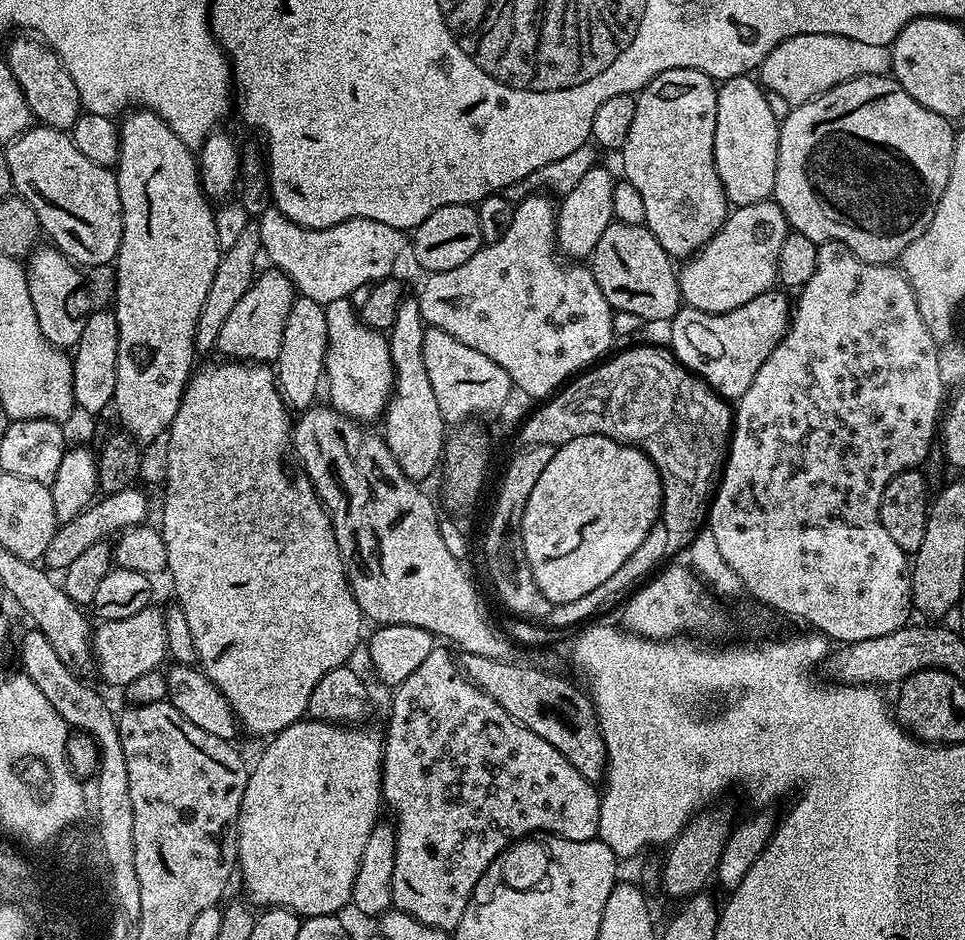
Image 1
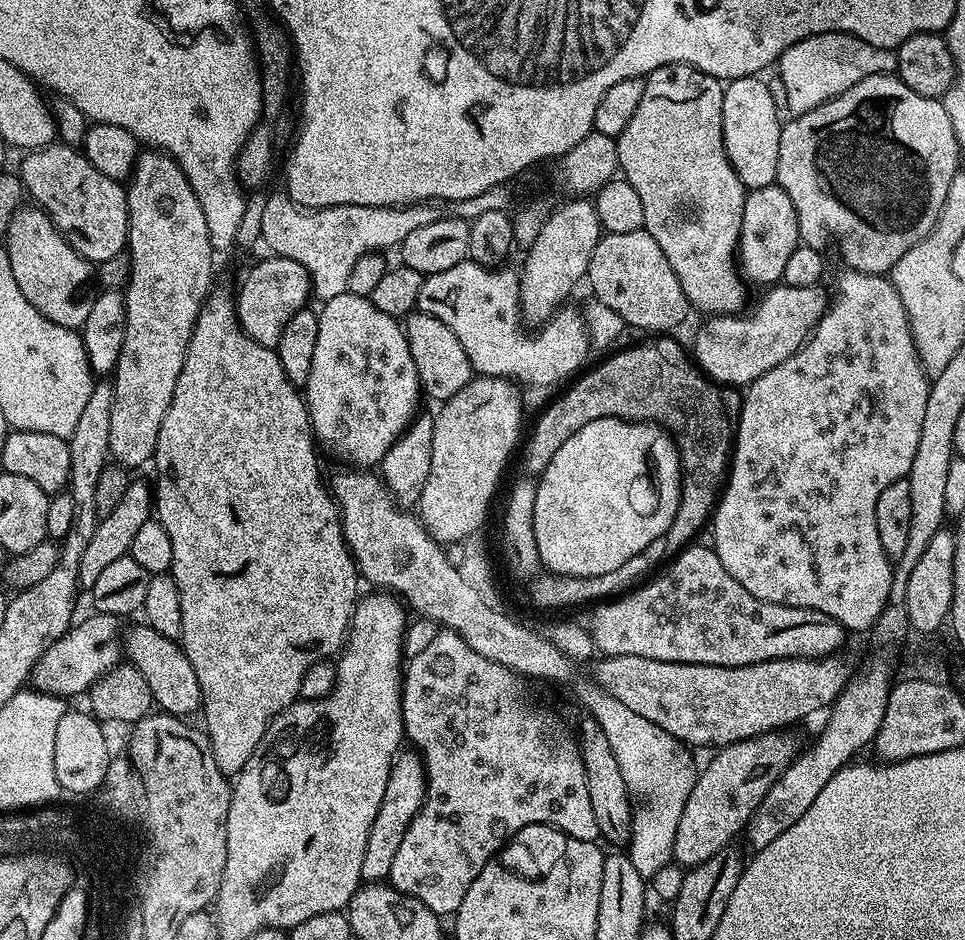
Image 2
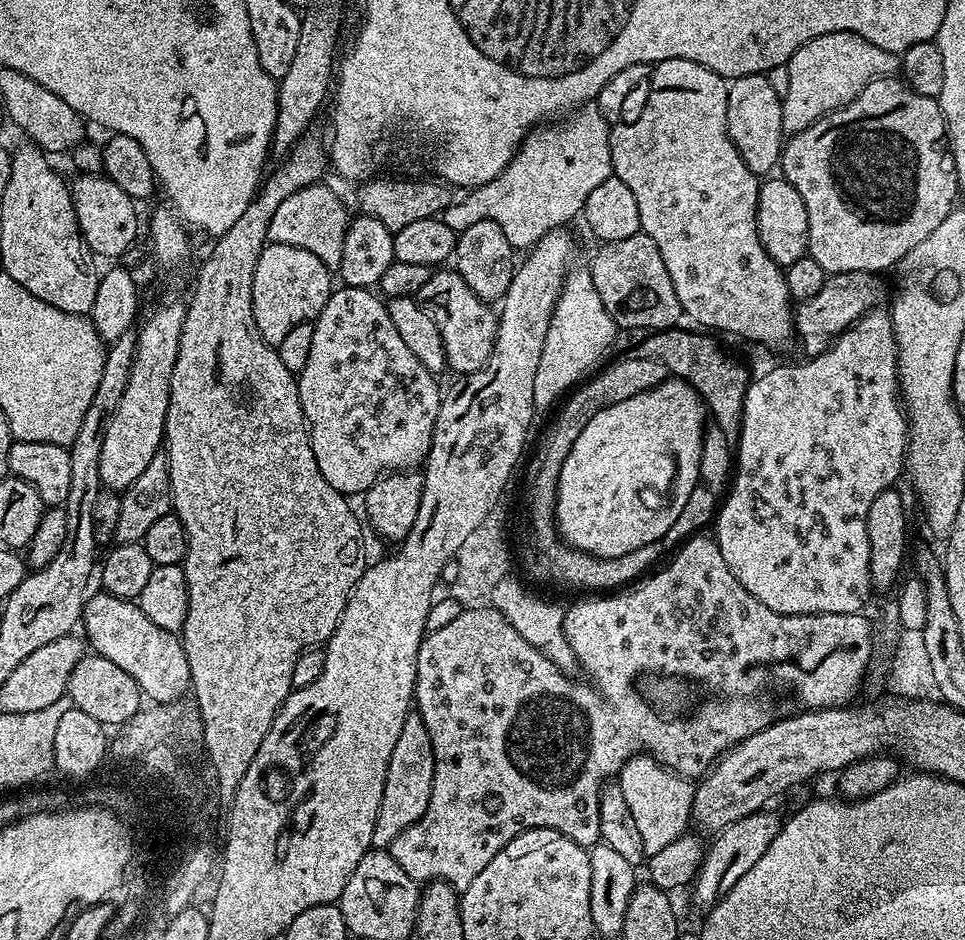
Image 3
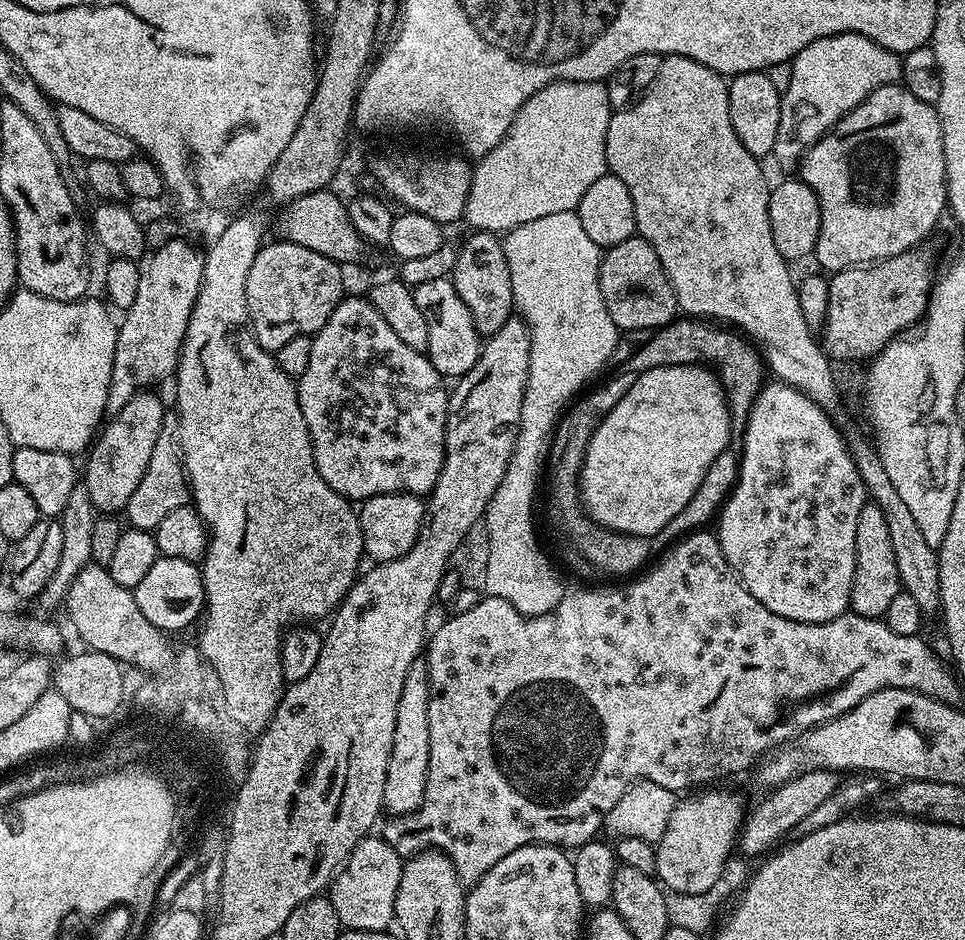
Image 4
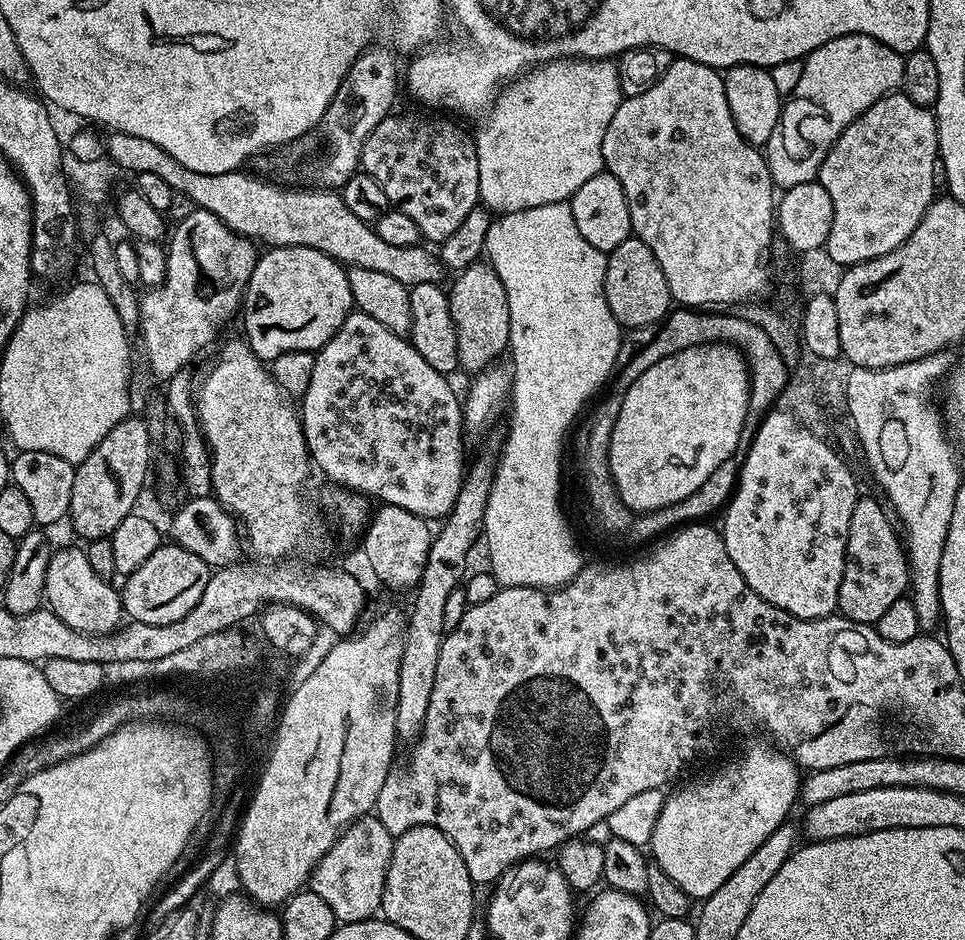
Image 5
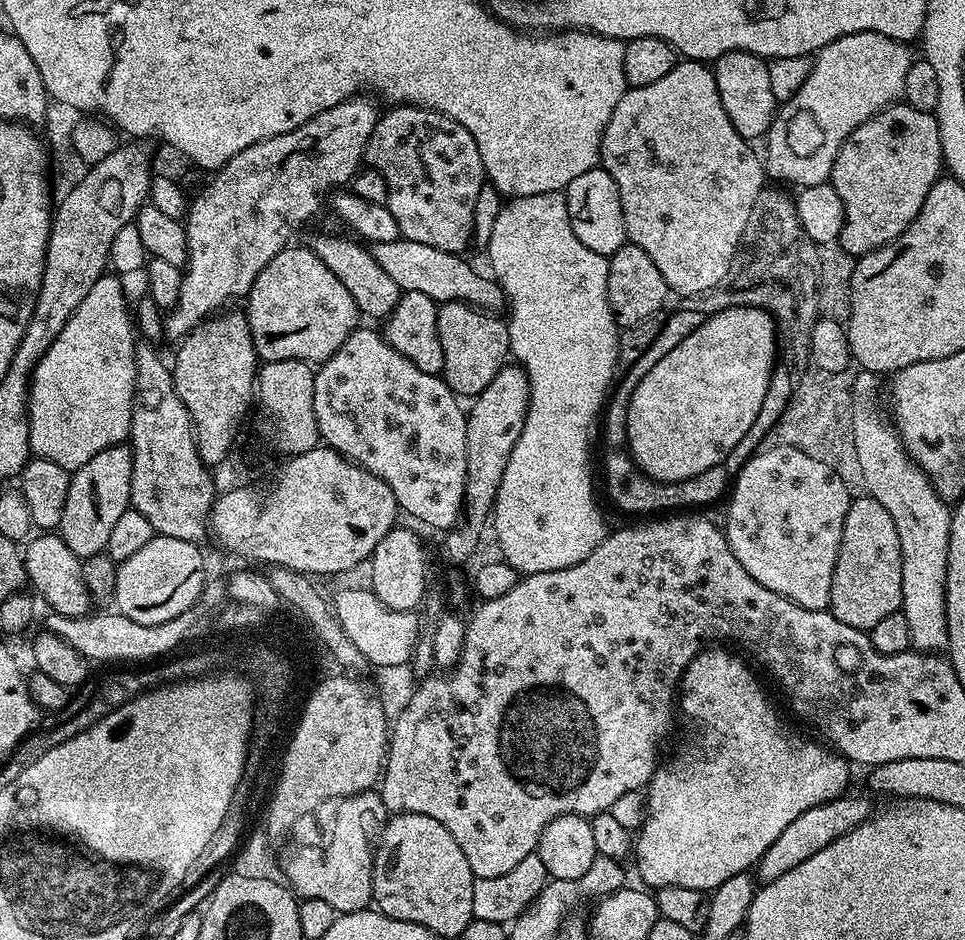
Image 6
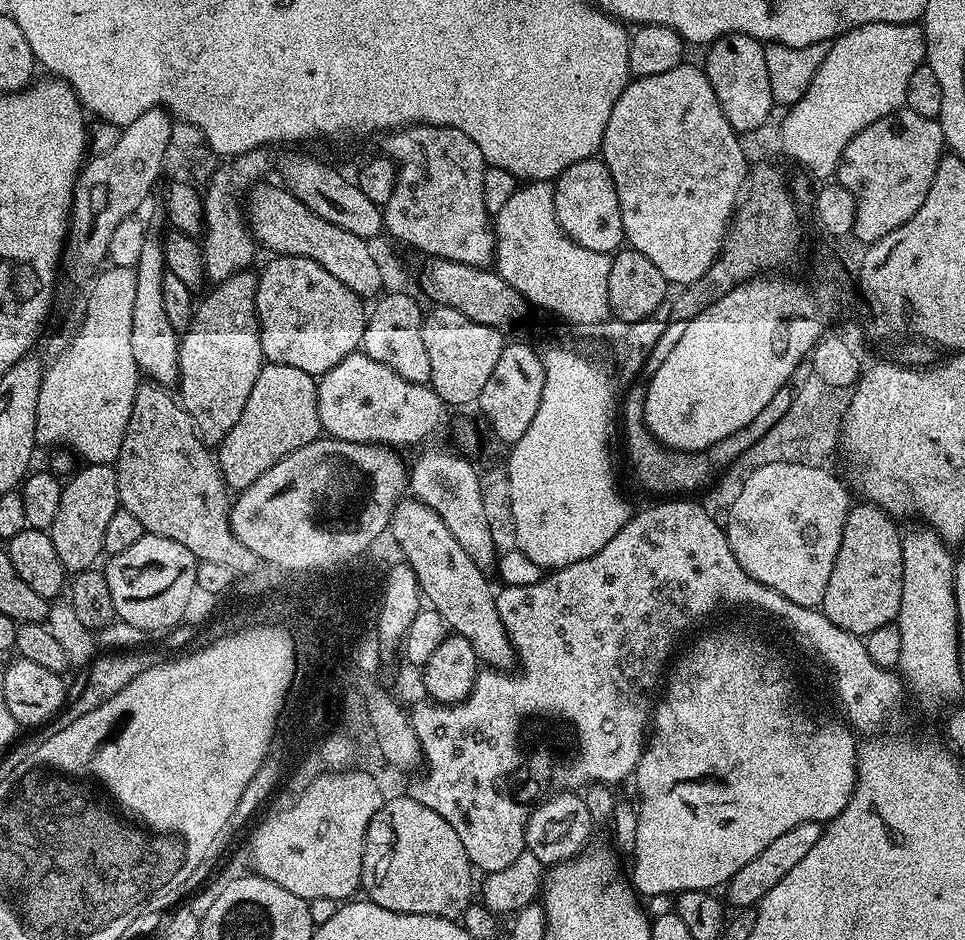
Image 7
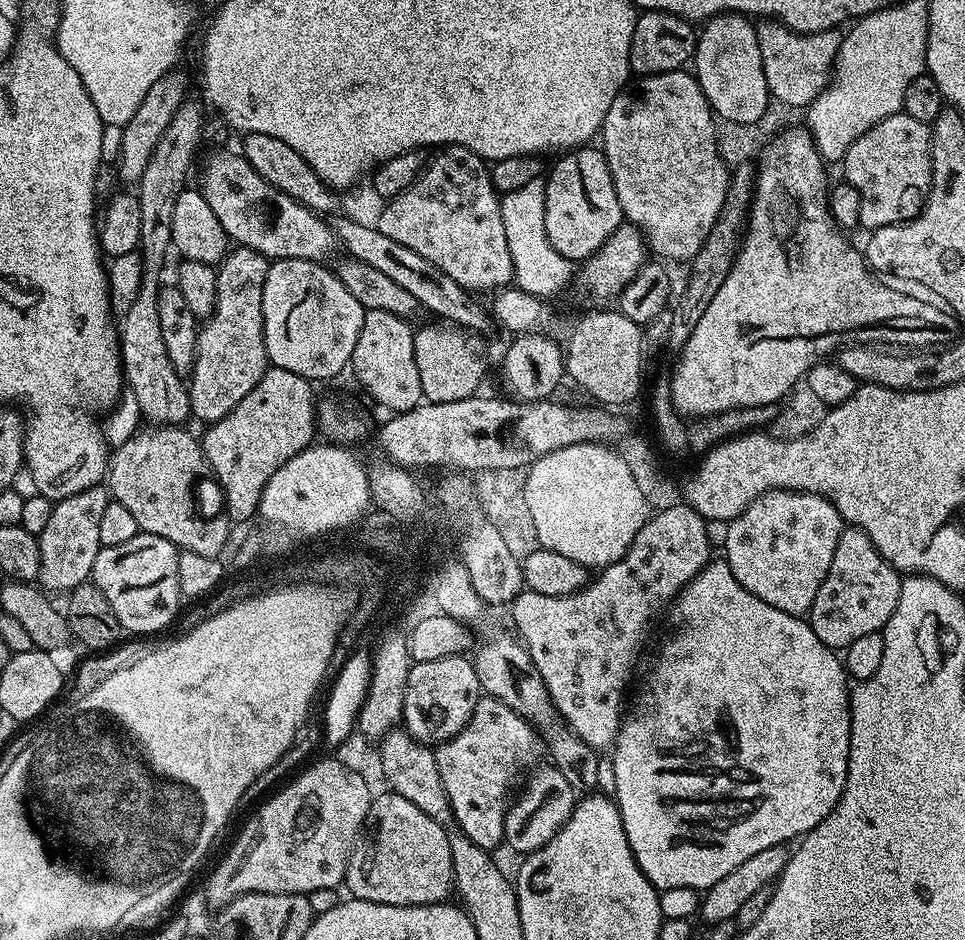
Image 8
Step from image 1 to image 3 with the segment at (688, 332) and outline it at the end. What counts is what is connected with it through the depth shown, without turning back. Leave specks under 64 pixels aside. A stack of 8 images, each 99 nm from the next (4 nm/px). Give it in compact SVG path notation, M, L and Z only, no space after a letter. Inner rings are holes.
M837 272L825 279L822 290L814 294L814 298L803 301L794 312L794 332L798 337L798 344L804 347L805 357L822 354L839 338L850 325L861 320L868 312L879 309L884 300L884 284L879 275L874 272Z

